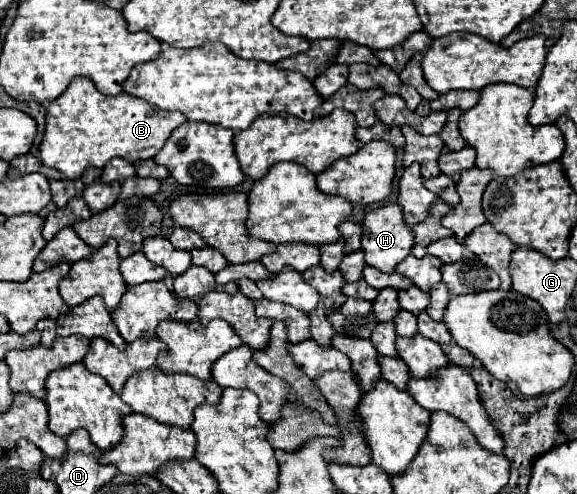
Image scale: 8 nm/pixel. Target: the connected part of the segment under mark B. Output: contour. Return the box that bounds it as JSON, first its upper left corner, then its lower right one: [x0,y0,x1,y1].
[40,77,186,179]

